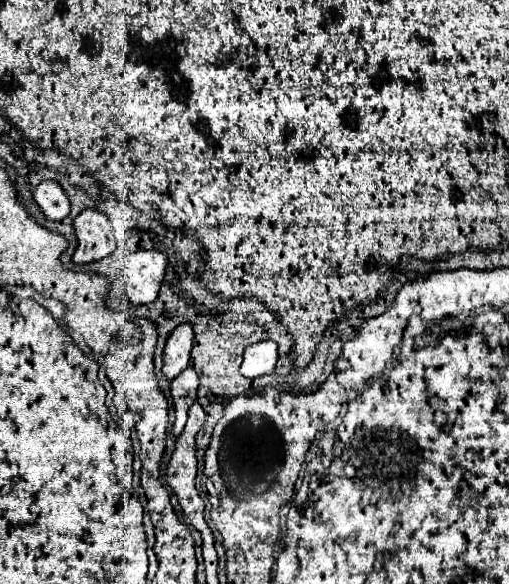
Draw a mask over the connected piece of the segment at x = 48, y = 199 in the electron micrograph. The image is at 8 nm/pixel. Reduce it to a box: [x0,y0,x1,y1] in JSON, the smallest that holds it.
[32,181,70,221]

